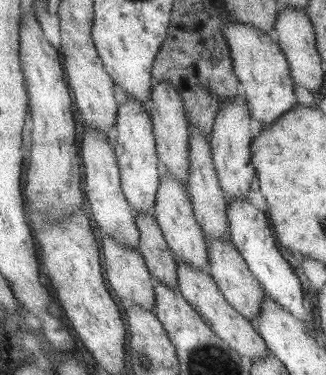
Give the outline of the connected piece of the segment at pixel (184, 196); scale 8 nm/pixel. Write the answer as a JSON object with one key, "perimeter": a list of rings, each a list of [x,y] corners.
{"perimeter":[[[168,170],[160,177],[160,186],[158,186],[158,192],[156,192],[156,204],[152,215],[162,229],[163,238],[175,257],[180,258],[180,261],[189,265],[193,270],[202,273],[208,272],[210,254],[206,237],[195,219],[187,190],[180,184],[180,180],[176,180]]]}

